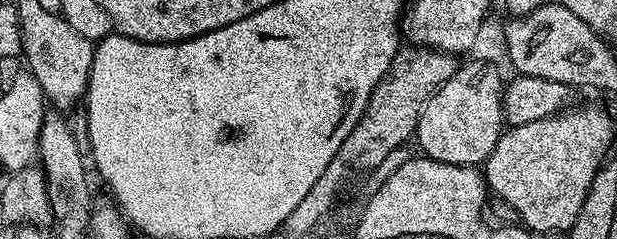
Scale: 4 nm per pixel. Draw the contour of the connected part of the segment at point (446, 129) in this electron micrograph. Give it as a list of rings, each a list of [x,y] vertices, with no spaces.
[[[482,60],[463,63],[423,107],[416,131],[421,155],[436,162],[485,165],[504,131],[503,91],[504,79],[496,65]]]

